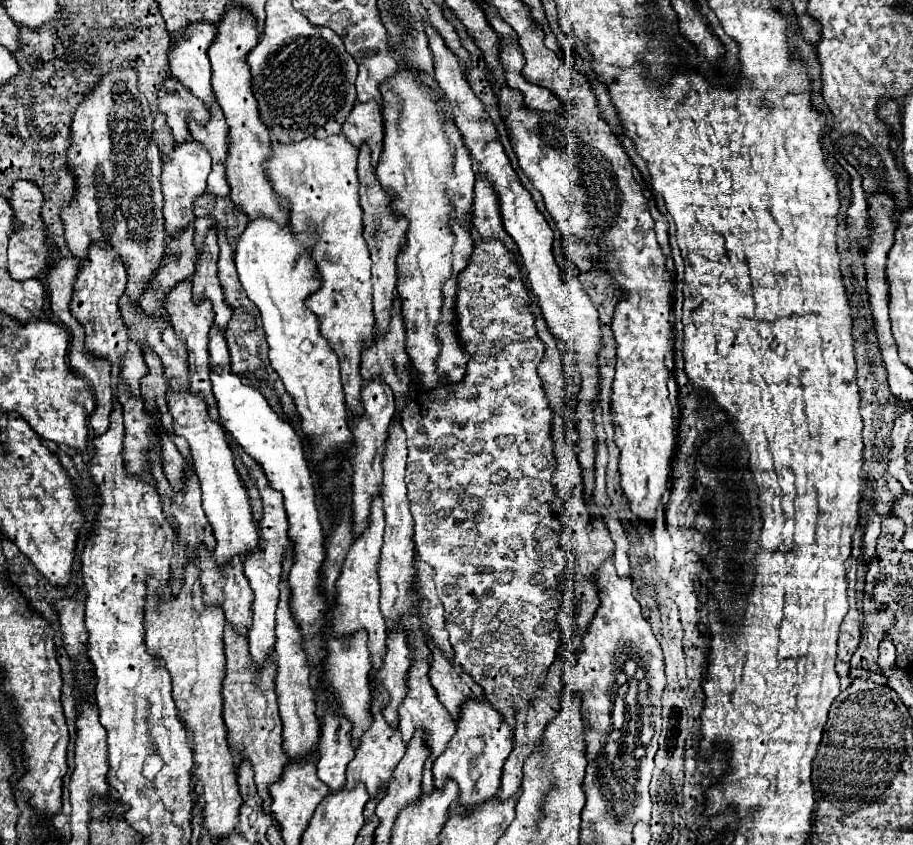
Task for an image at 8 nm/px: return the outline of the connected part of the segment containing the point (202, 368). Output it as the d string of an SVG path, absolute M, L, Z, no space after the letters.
M186 279L186 281L180 281L174 289L170 289L170 293L166 295L164 299L164 305L166 305L166 311L170 315L170 323L174 327L174 331L186 341L186 349L188 349L188 363L190 363L190 389L194 393L204 393L206 395L206 401L208 401L208 411L210 411L210 417L214 421L220 423L220 417L218 417L218 409L216 409L216 399L212 395L212 385L210 385L210 367L208 367L208 331L210 331L210 325L214 323L214 313L212 313L212 305L210 301L202 299L200 303L194 303L194 297L192 297L192 283Z

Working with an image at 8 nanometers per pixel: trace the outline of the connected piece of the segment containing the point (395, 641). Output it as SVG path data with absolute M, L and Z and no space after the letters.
M398 627L388 631L386 647L388 647L388 651L384 657L384 665L376 673L376 679L390 693L390 701L384 709L384 717L394 727L394 725L398 725L398 711L396 709L408 691L406 689L406 673L410 667L410 659L408 659L410 651L406 647L404 633Z

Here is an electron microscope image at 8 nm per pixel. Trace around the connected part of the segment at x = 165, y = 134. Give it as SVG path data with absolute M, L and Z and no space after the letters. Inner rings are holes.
M158 113L156 119L154 119L154 133L152 133L152 137L154 137L154 141L156 141L156 145L158 145L162 155L168 155L172 151L174 143L176 143L174 137L172 137L170 127L166 125L166 117L162 113Z

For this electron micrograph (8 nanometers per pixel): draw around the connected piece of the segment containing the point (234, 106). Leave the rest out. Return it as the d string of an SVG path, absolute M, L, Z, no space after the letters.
M232 5L224 11L222 21L216 25L216 39L208 49L208 57L212 63L212 89L216 93L218 105L224 111L224 119L228 125L228 161L226 161L226 179L230 185L230 199L248 215L254 217L270 217L274 221L288 223L290 209L286 199L276 197L268 177L264 175L262 163L270 157L270 133L266 125L260 121L256 97L252 93L252 73L246 63L248 53L258 43L258 29L254 29L254 17L250 13L242 13L242 9L234 9Z

